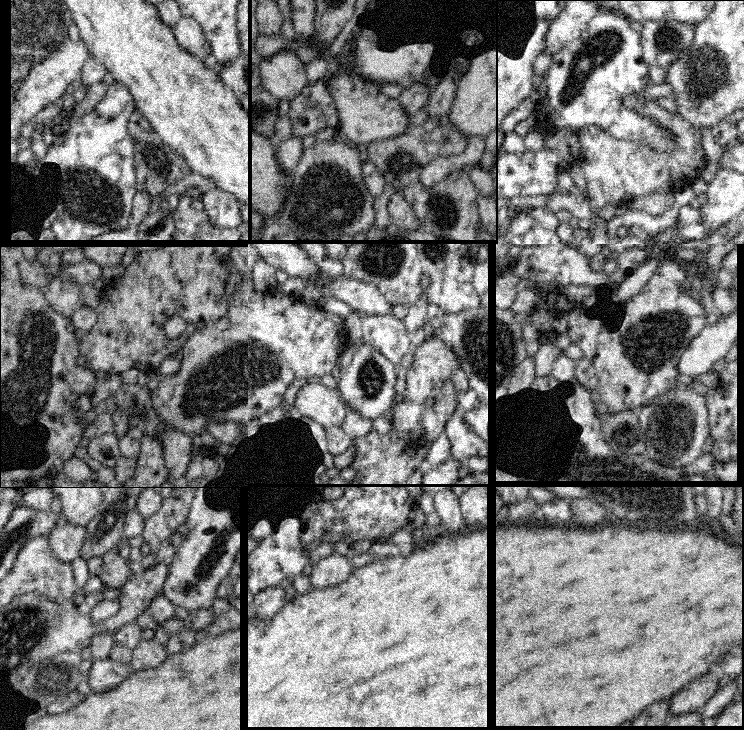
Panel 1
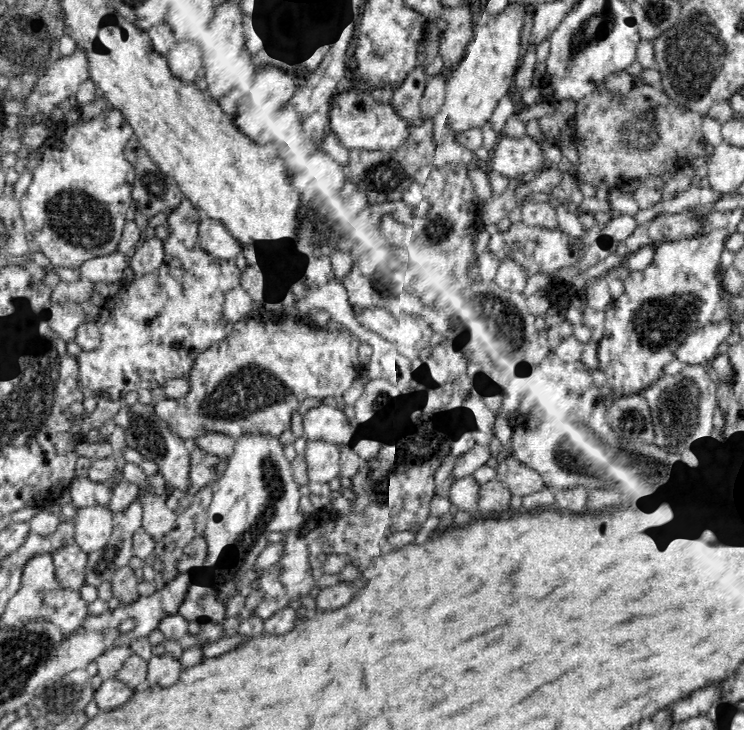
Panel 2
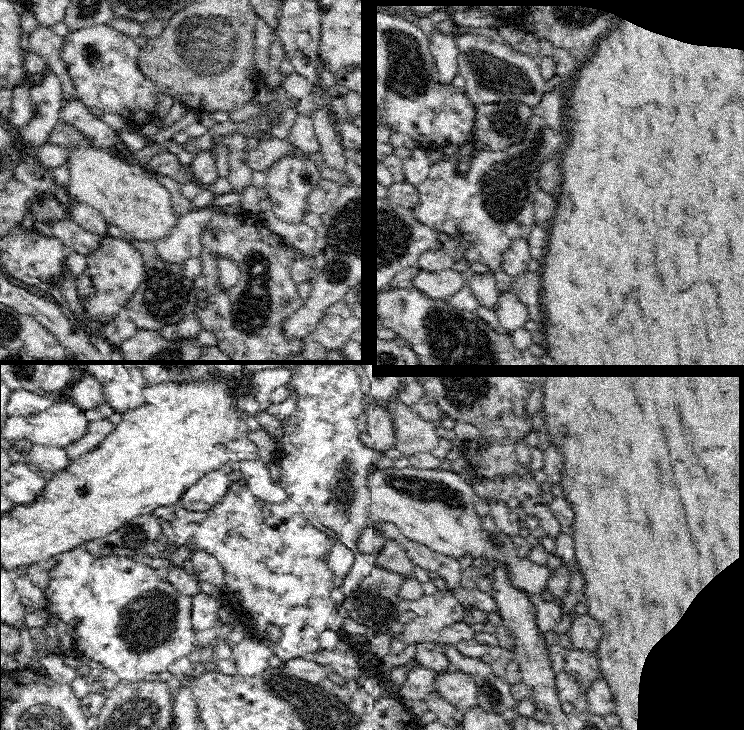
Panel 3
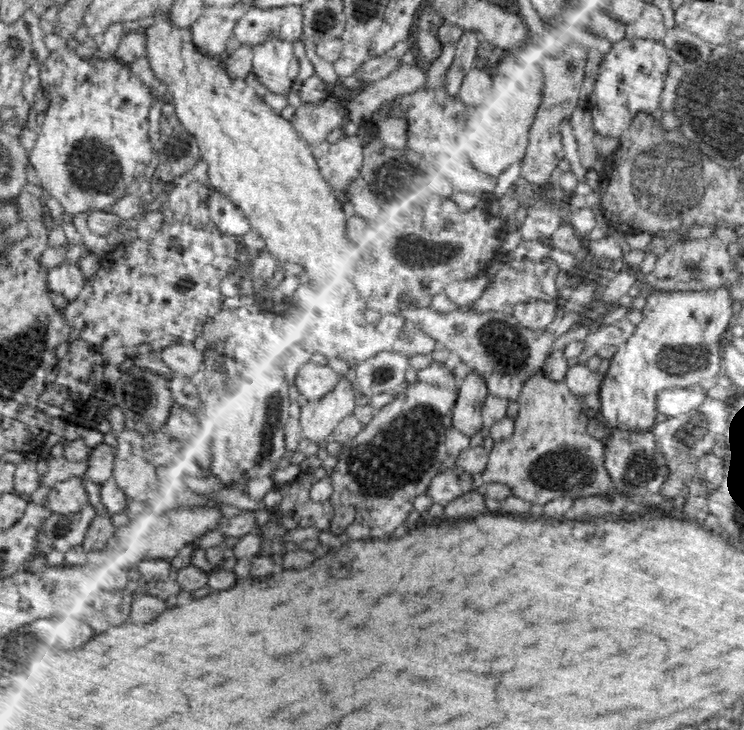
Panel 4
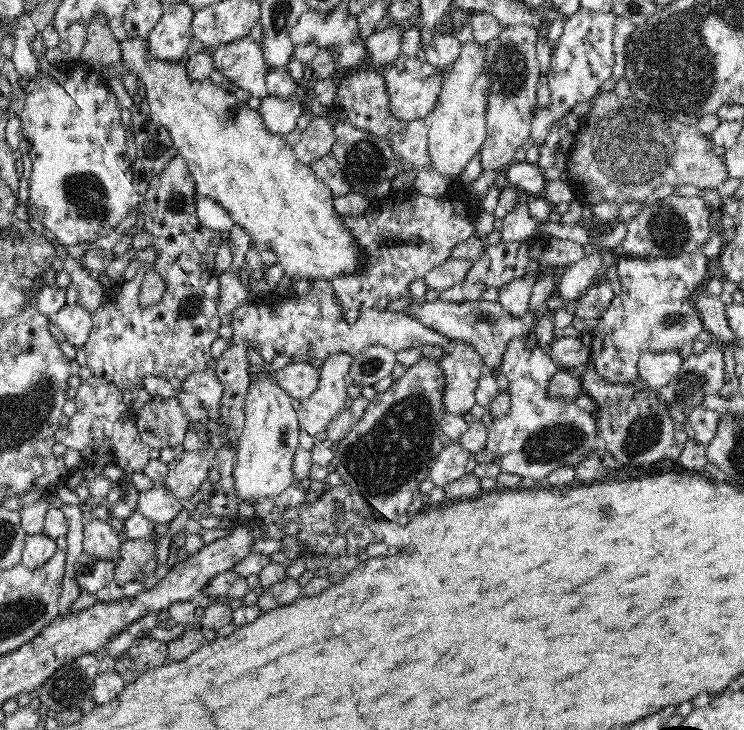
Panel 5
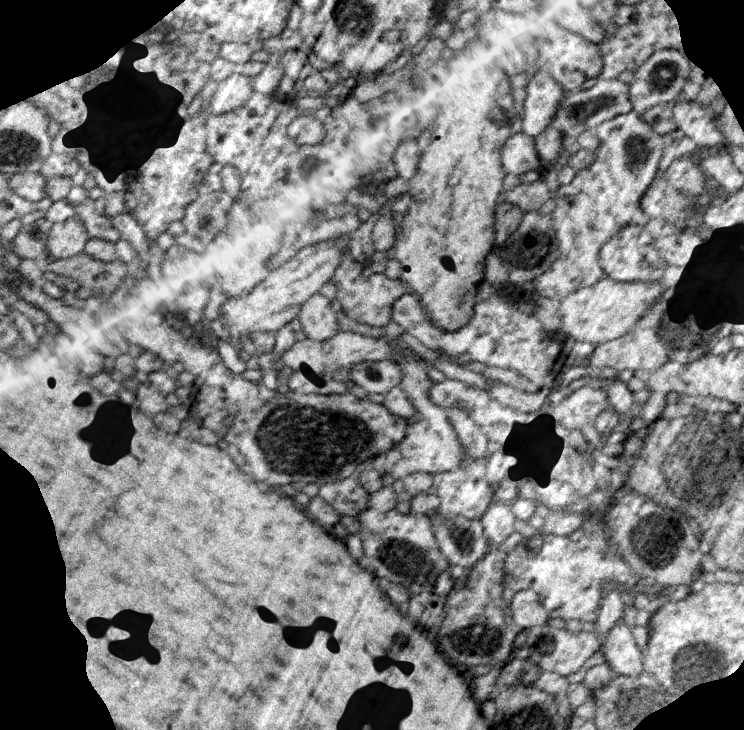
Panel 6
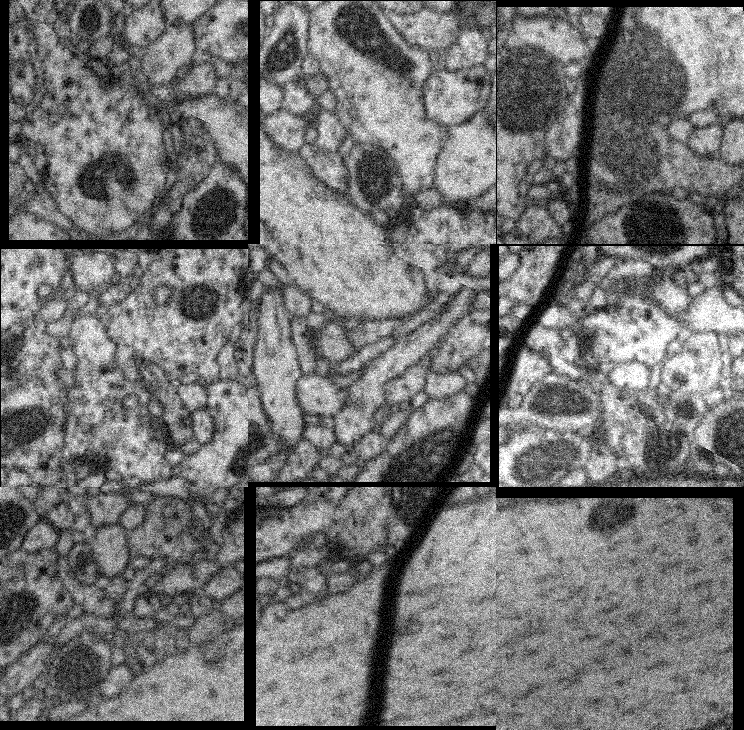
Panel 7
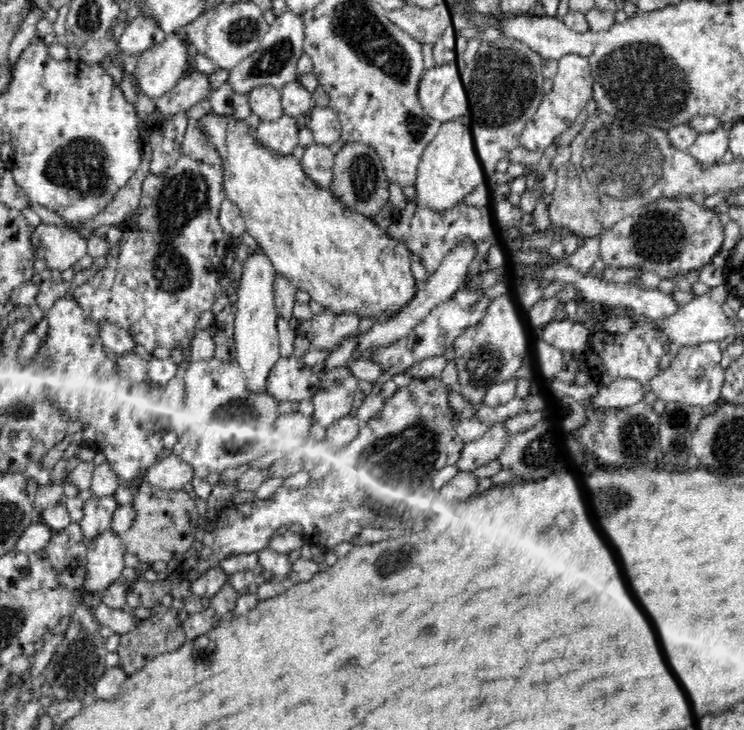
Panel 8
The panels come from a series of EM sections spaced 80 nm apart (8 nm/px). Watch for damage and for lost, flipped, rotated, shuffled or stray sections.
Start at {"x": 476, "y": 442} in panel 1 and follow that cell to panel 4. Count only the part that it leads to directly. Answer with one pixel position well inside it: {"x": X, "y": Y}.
{"x": 473, "y": 391}

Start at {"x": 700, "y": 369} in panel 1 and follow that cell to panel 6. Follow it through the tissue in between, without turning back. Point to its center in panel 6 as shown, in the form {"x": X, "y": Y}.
{"x": 526, "y": 610}

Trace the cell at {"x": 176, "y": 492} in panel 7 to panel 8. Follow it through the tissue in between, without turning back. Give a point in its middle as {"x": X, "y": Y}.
{"x": 172, "y": 473}

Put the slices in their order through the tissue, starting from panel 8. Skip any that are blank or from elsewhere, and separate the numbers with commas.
8, 7, 6, 5, 4, 3, 2, 1

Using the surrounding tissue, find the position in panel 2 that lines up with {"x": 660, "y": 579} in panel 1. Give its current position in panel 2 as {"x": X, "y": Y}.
{"x": 673, "y": 574}

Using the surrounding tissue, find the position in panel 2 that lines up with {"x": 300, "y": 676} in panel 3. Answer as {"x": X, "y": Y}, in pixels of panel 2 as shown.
{"x": 59, "y": 376}

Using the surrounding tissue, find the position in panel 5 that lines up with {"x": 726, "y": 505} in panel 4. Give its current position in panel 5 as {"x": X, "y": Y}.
{"x": 726, "y": 462}

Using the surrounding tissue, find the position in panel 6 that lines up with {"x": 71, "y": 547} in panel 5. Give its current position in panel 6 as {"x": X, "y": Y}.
{"x": 49, "y": 213}

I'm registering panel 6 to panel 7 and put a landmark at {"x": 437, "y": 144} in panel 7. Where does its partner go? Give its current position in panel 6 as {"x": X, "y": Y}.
{"x": 588, "y": 279}

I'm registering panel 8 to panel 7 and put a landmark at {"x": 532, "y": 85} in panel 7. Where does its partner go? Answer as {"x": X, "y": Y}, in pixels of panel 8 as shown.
{"x": 508, "y": 79}

